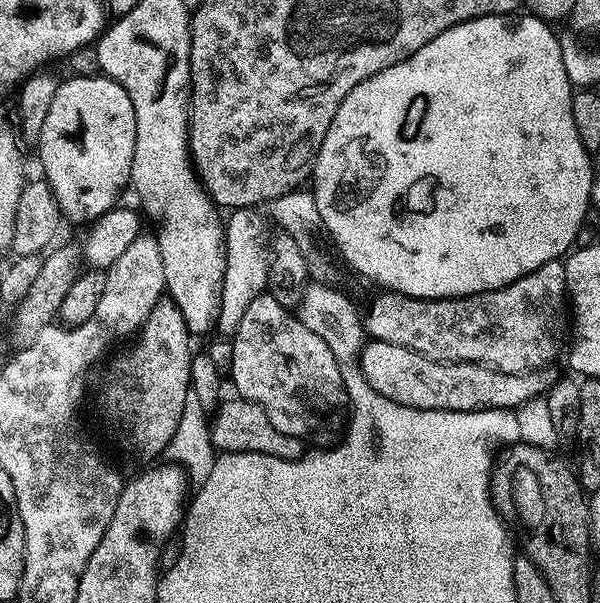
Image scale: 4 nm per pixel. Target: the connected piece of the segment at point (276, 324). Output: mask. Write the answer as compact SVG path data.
M263 293L247 305L243 313L243 321L239 321L239 329L231 336L234 349L233 387L240 398L258 403L271 417L271 425L287 433L291 437L308 441L318 448L325 449L336 444L347 430L347 408L349 398L343 385L343 377L339 373L339 364L327 349L323 337L319 333L311 333L307 325L298 319L292 310L279 305L276 294Z

